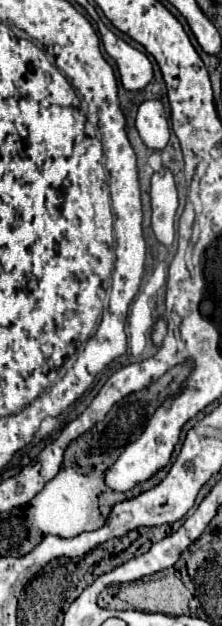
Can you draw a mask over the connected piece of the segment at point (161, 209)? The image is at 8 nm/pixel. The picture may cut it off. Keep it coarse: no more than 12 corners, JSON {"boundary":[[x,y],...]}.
{"boundary":[[173,173],[151,177],[153,233],[175,239],[177,187]]}

